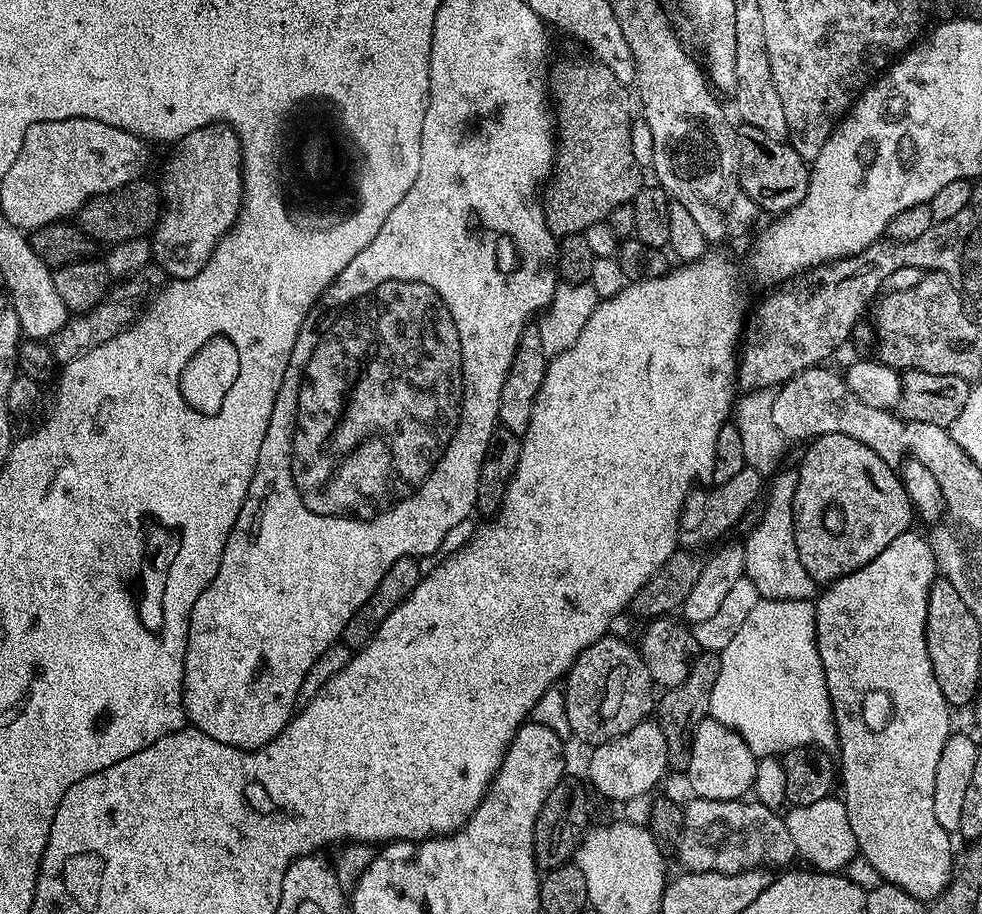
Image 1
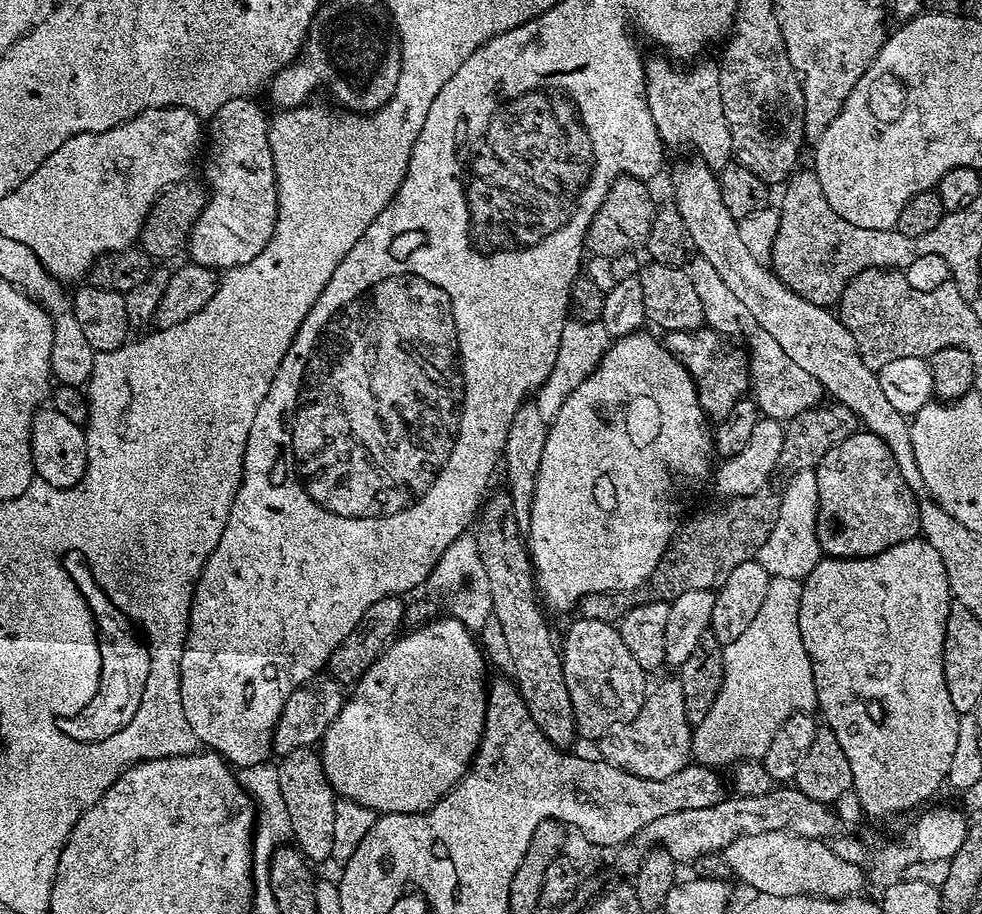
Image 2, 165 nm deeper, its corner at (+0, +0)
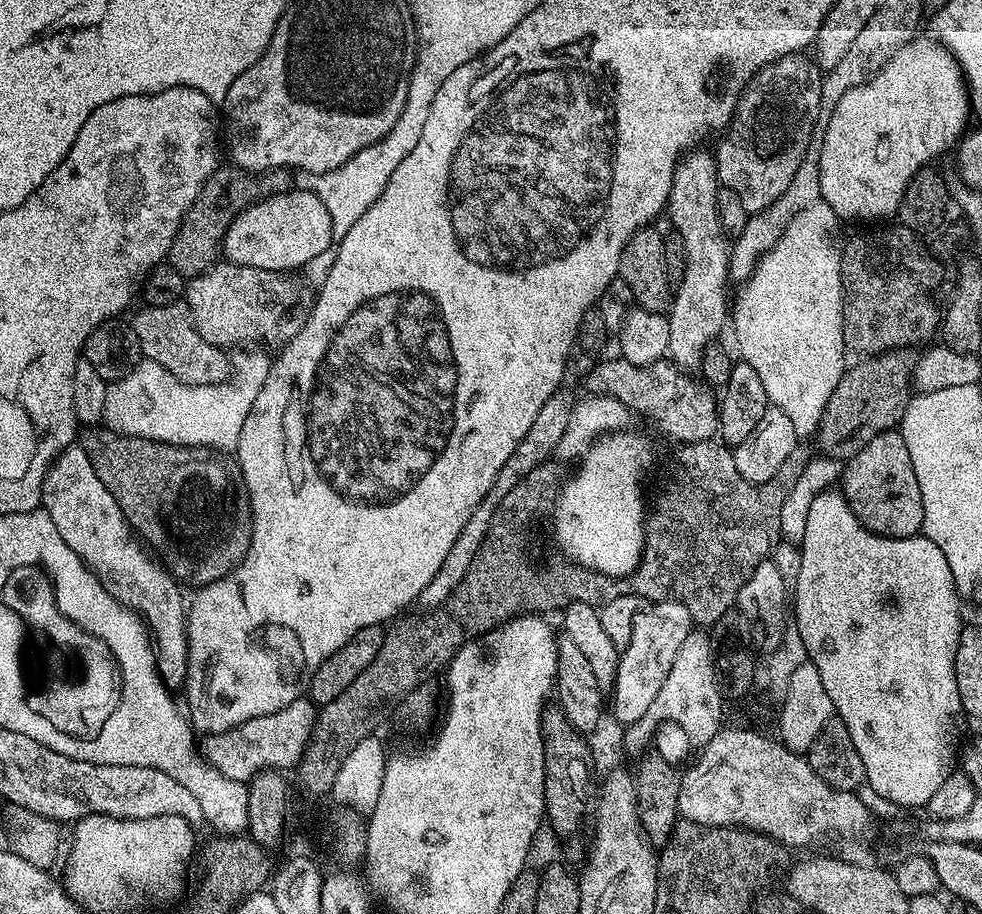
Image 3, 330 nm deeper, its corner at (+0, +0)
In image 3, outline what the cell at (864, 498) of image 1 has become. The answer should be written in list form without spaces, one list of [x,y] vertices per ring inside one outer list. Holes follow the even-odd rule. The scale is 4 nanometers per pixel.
[[[899,431],[883,432],[870,438],[870,442],[843,465],[842,491],[866,530],[895,540],[913,539],[921,531],[922,490],[918,490],[914,462],[910,462],[910,450],[906,450],[906,442]]]

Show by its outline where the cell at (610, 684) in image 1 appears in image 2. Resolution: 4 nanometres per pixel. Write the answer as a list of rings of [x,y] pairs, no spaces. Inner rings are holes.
[[[579,618],[573,620],[573,624],[568,628],[568,633],[564,636],[564,644],[562,640],[566,690],[570,690],[570,706],[574,706],[577,733],[583,739],[585,736],[586,739],[596,742],[614,726],[630,722],[630,718],[634,718],[638,714],[638,710],[642,710],[644,698],[650,691],[649,677],[644,668],[638,666],[637,660],[631,656],[626,642],[622,642],[617,625]]]

